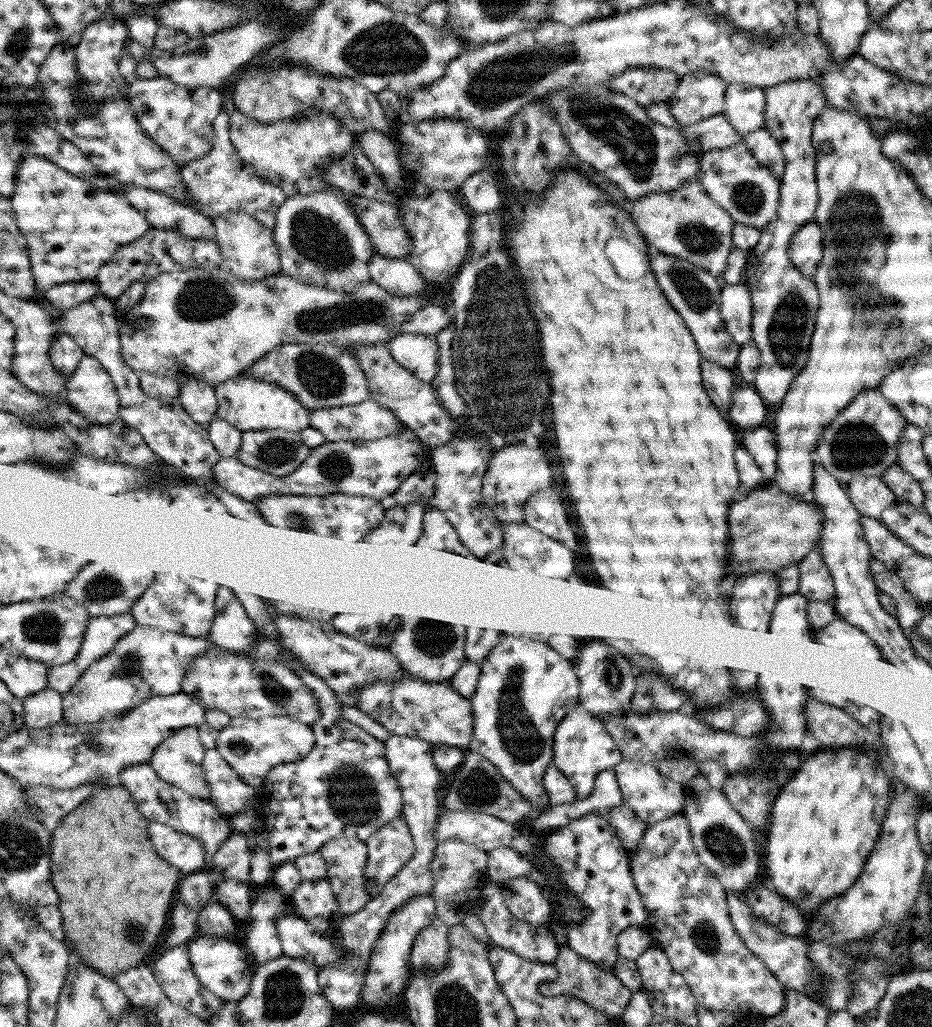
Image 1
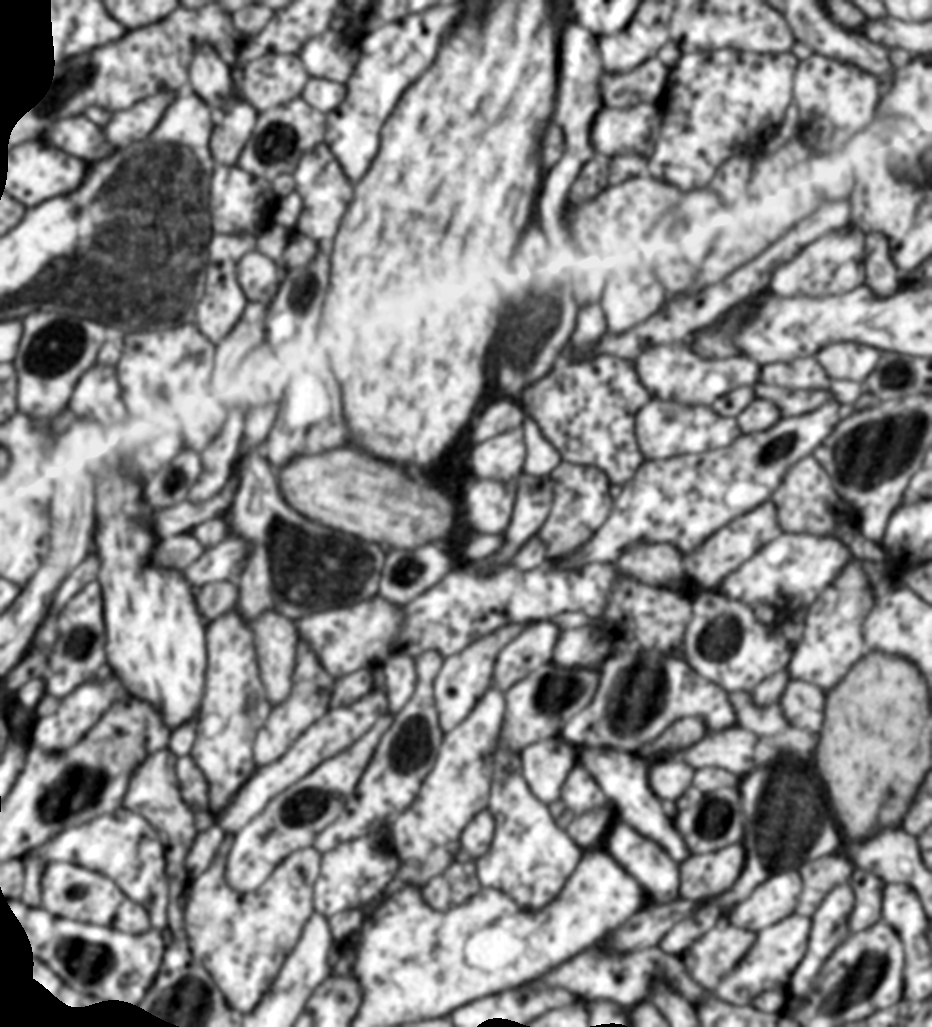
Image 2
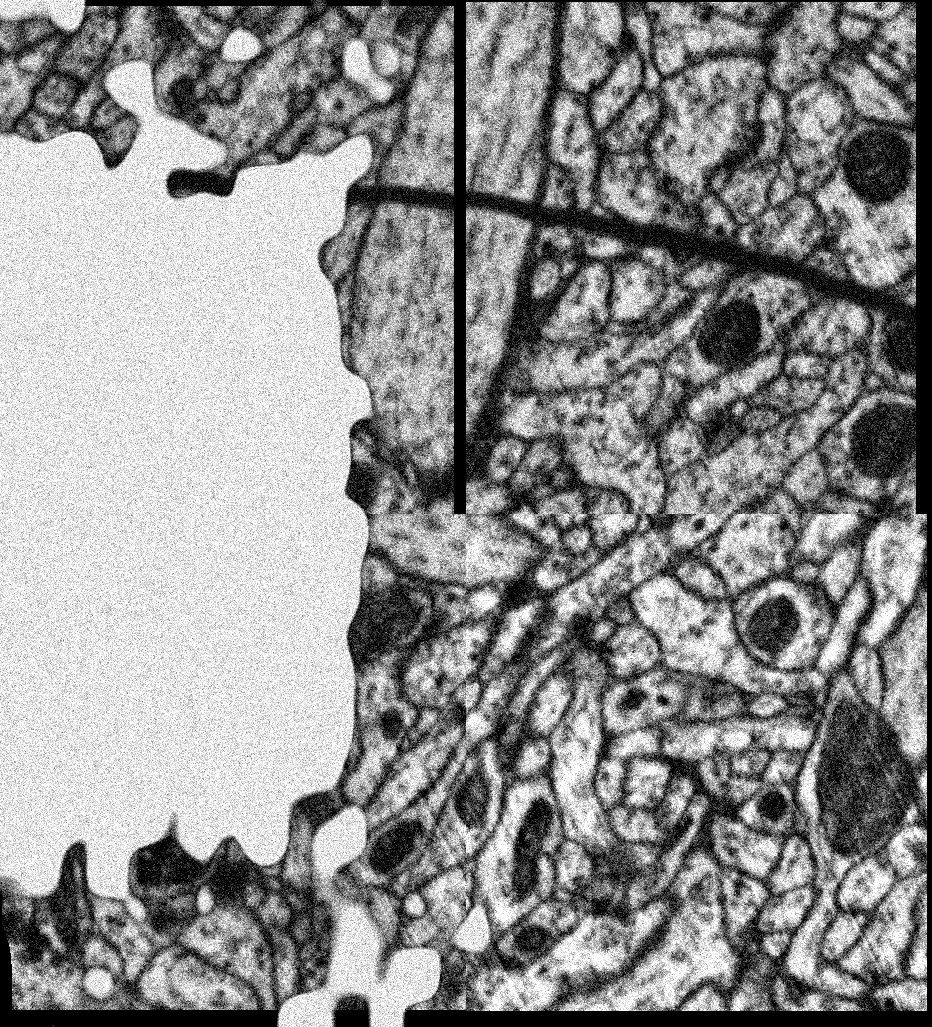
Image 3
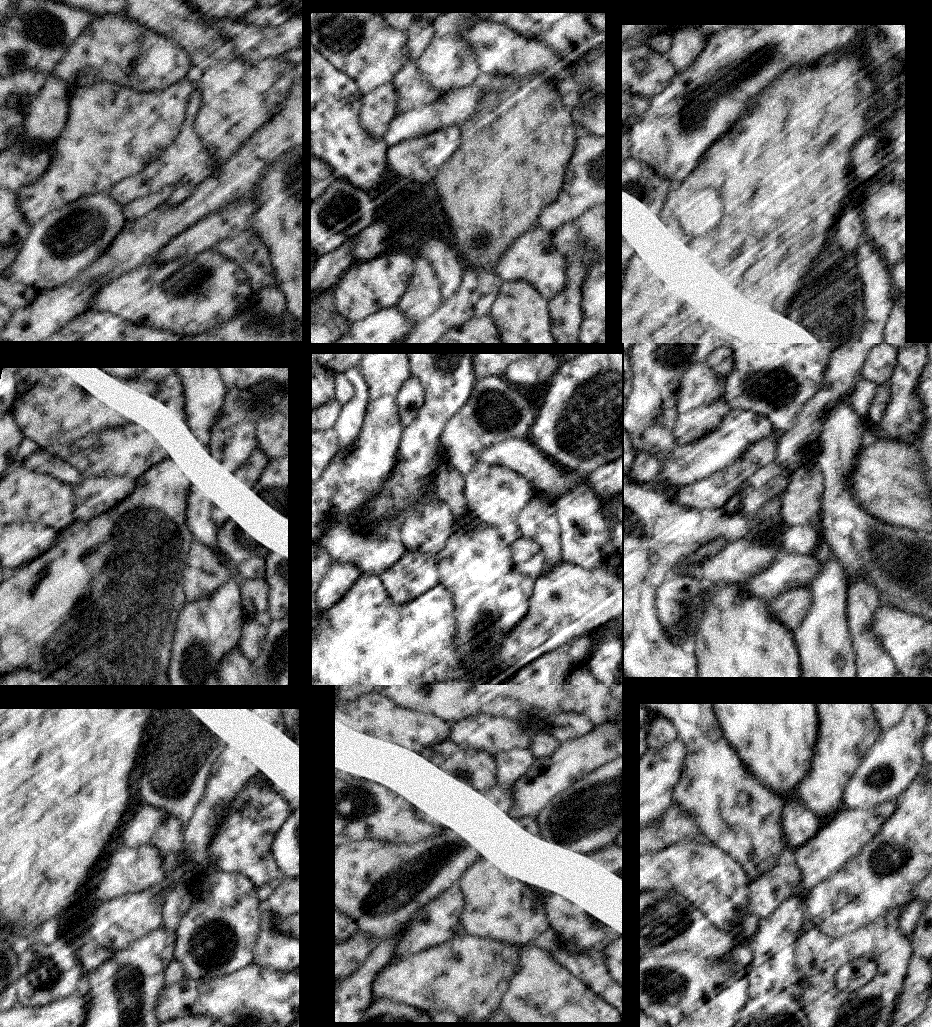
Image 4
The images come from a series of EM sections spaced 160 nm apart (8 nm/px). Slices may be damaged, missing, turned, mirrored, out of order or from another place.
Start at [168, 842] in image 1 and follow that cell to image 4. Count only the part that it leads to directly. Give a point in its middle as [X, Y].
[417, 159]

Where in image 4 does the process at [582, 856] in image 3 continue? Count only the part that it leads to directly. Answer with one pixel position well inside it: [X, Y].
[427, 530]

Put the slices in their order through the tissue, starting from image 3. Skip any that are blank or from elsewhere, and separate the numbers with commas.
3, 2, 4, 1

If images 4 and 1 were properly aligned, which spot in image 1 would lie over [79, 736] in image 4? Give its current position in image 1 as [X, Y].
[600, 389]

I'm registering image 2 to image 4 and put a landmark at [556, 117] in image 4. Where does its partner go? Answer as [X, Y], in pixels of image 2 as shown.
[922, 734]

